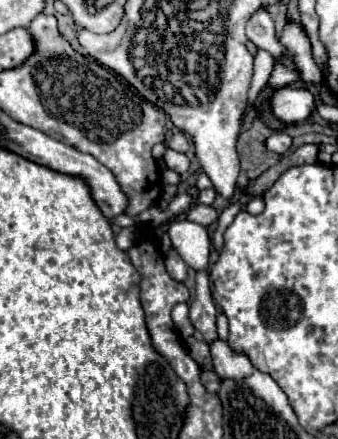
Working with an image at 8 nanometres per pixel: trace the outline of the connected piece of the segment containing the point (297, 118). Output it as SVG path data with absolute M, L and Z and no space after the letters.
M280 88L270 96L272 114L288 124L304 122L314 110L314 96L304 88Z

